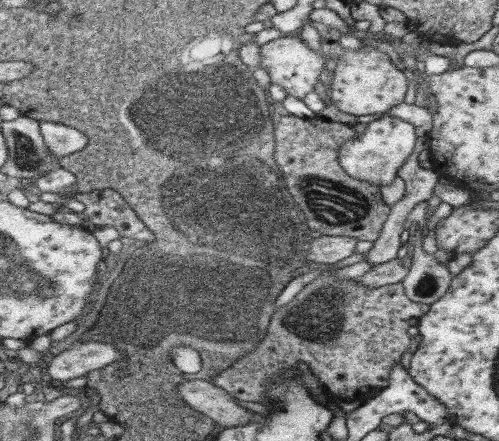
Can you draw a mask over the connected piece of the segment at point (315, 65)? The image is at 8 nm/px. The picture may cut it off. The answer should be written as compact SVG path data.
M283 37L271 41L263 47L263 61L259 67L269 71L272 84L282 86L289 96L294 95L303 99L305 95L315 90L315 85L319 82L319 76L323 71L326 63L330 63L332 52L328 47L322 51L311 49L307 42L301 37Z

